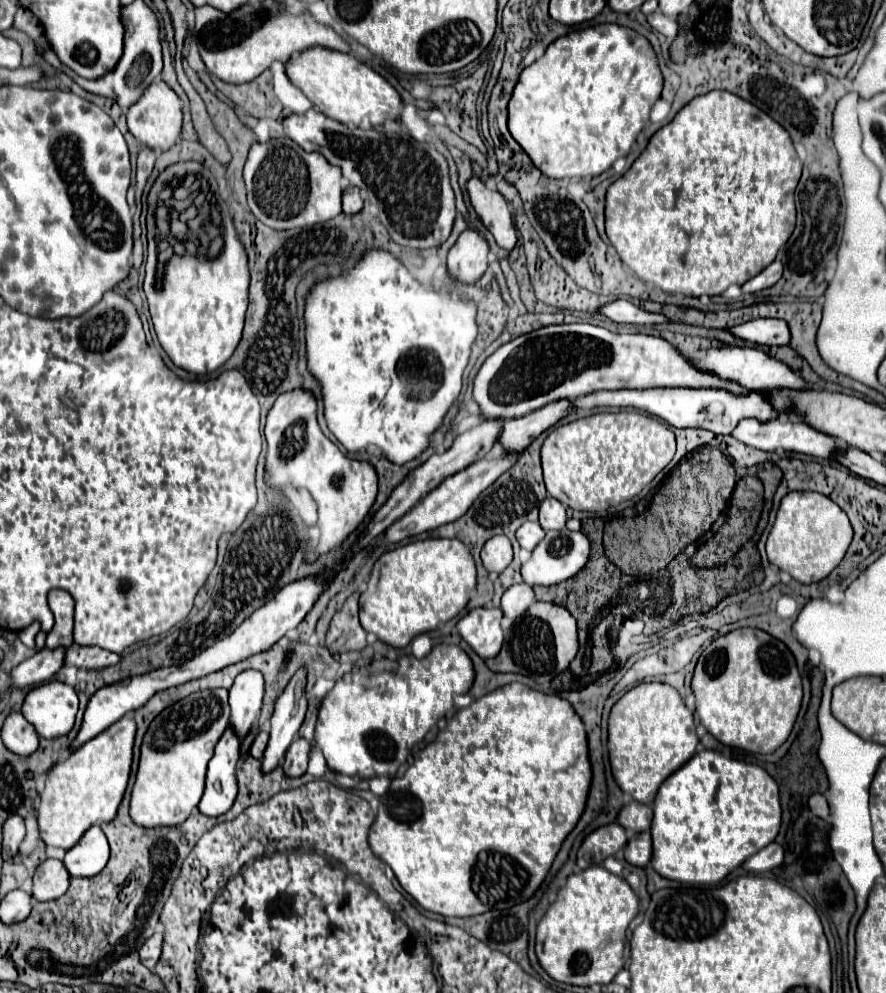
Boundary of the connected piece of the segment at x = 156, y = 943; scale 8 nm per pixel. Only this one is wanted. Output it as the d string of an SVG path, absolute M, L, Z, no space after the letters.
M155 933L153 937L149 937L141 951L139 951L139 957L141 957L141 963L145 967L149 967L153 971L153 967L157 965L157 959L161 957L161 943L163 943L163 933Z

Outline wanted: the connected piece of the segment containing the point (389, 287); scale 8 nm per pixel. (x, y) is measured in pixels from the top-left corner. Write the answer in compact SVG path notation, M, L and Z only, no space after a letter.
M369 249L365 255L353 265L353 269L347 269L339 277L329 277L323 281L317 281L309 293L305 295L305 343L307 343L307 369L315 377L315 381L321 385L321 397L325 405L325 421L329 425L329 431L337 437L337 441L349 451L359 453L367 451L371 445L379 447L383 457L393 465L405 465L419 457L427 447L431 435L443 425L443 417L451 409L451 405L457 401L461 387L463 387L463 371L469 363L473 339L477 337L477 303L471 303L469 299L453 299L449 293L439 293L433 287L421 285L415 281L411 271L389 251L385 249Z

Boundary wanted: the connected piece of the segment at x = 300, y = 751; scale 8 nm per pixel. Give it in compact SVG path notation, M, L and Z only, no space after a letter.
M299 737L291 743L291 747L287 749L287 755L285 755L285 763L281 765L281 769L285 771L287 777L301 777L307 771L309 749L311 749L311 745L303 737Z

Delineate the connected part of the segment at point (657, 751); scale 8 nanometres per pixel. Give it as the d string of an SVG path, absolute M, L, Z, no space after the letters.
M641 683L627 691L609 713L607 733L615 783L645 805L653 805L659 785L693 757L699 743L691 711L685 707L677 689L665 683Z

